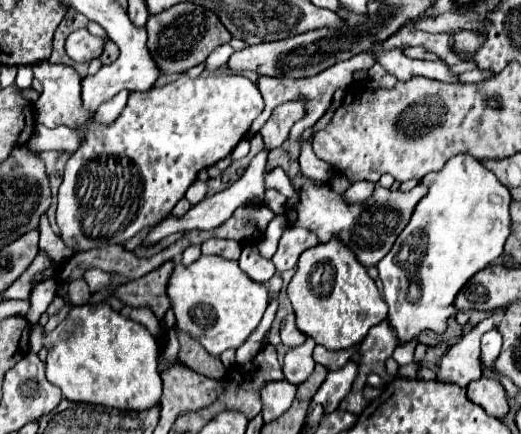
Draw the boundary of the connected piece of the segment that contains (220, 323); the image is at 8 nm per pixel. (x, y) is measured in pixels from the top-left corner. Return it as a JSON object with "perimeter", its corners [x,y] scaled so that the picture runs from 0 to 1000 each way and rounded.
{"perimeter":[[[388,588],[361,615],[338,606],[322,652],[322,684],[334,703],[342,758],[361,767],[415,823],[434,804],[457,804],[491,763],[514,707],[511,657],[476,643],[457,615],[457,601],[426,597],[418,588]]]}

